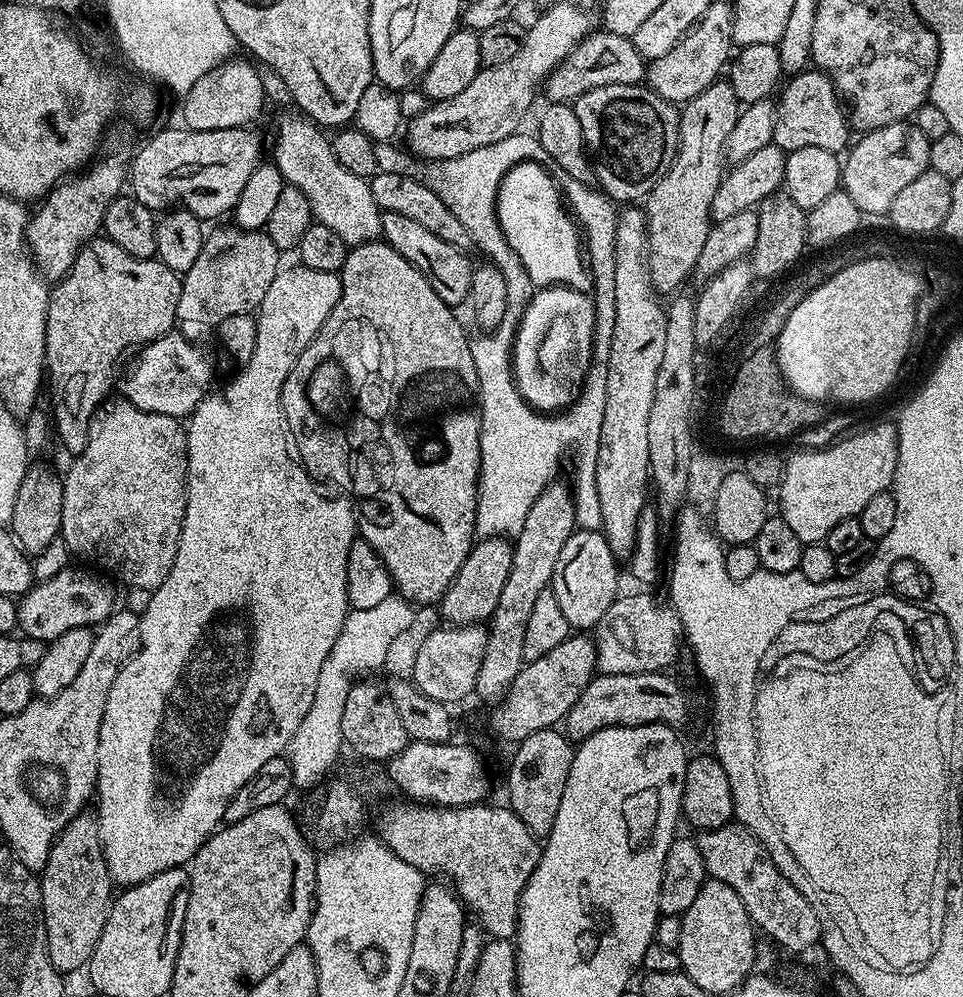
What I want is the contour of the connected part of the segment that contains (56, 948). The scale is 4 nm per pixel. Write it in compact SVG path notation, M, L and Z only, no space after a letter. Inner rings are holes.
M81 814L75 816L58 834L52 843L50 854L46 858L46 866L39 869L38 879L42 894L42 910L46 926L46 946L50 962L61 974L76 972L85 967L88 959L94 954L94 946L98 946L98 938L102 938L102 930L106 926L108 910L114 899L114 881L104 857L104 847L100 841L100 821L95 815Z

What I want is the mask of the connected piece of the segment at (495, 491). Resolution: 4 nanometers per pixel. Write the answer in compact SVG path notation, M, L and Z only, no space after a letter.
M515 134L500 142L482 146L481 149L427 165L426 183L430 190L442 198L446 206L450 206L452 213L465 224L466 230L470 230L473 245L477 249L480 247L488 255L485 257L496 264L498 270L502 270L502 278L506 278L506 310L502 318L495 328L483 333L485 336L477 340L475 337L471 341L474 370L480 383L480 485L476 488L476 536L480 538L515 538L522 530L522 522L526 522L526 514L530 514L530 506L534 506L538 494L542 494L545 486L557 479L560 459L567 452L576 463L574 495L577 525L584 530L601 527L596 463L600 427L606 410L606 376L585 374L584 387L580 389L576 403L563 414L541 414L521 398L512 374L512 364L504 364L504 356L512 356L516 328L532 299L534 287L526 266L508 245L506 234L500 229L496 196L503 176L514 165L524 161L537 163L562 190L571 215L577 221L584 220L582 236L586 241L596 306L596 334L592 348L600 348L600 360L604 360L604 348L610 348L610 338L614 338L614 230L618 208L599 187L583 184L578 182L578 178L566 174L566 170L562 170L562 166L558 166L558 162L546 154L546 150L542 150L535 135L524 135Z

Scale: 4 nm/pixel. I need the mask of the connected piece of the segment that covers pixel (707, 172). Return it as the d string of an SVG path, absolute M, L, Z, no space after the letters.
M717 79L702 94L698 94L679 109L679 145L676 148L674 162L670 170L663 175L646 195L642 207L647 218L648 271L653 276L653 287L659 293L667 294L677 291L686 278L690 278L697 264L698 255L706 242L712 225L711 204L716 190L724 175L724 163L730 131L734 130L734 122L738 122L742 111L740 99L734 94L731 83L727 79Z

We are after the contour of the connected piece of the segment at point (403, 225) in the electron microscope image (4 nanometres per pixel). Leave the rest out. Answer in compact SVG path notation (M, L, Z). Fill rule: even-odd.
M385 212L381 215L380 230L389 246L398 250L406 262L413 264L428 279L430 286L434 286L434 294L438 294L442 302L459 306L467 301L474 264L464 257L467 255L461 249L455 248L450 242L442 242L438 234L432 234L425 226L396 213Z

